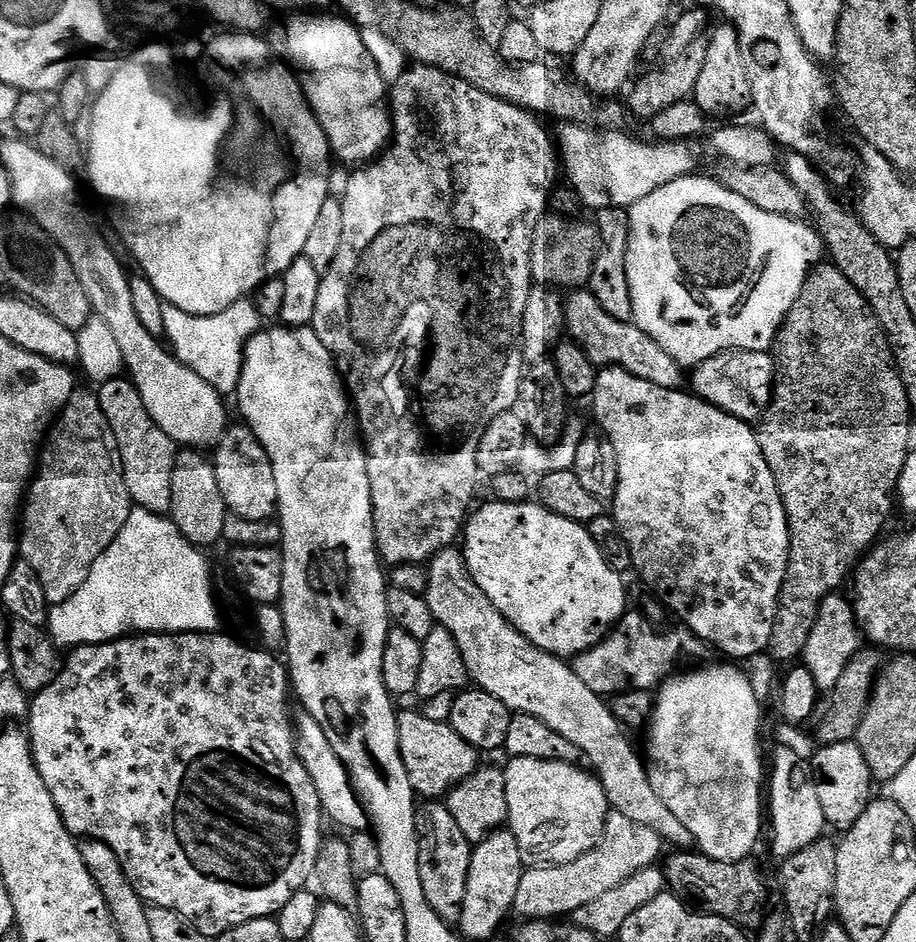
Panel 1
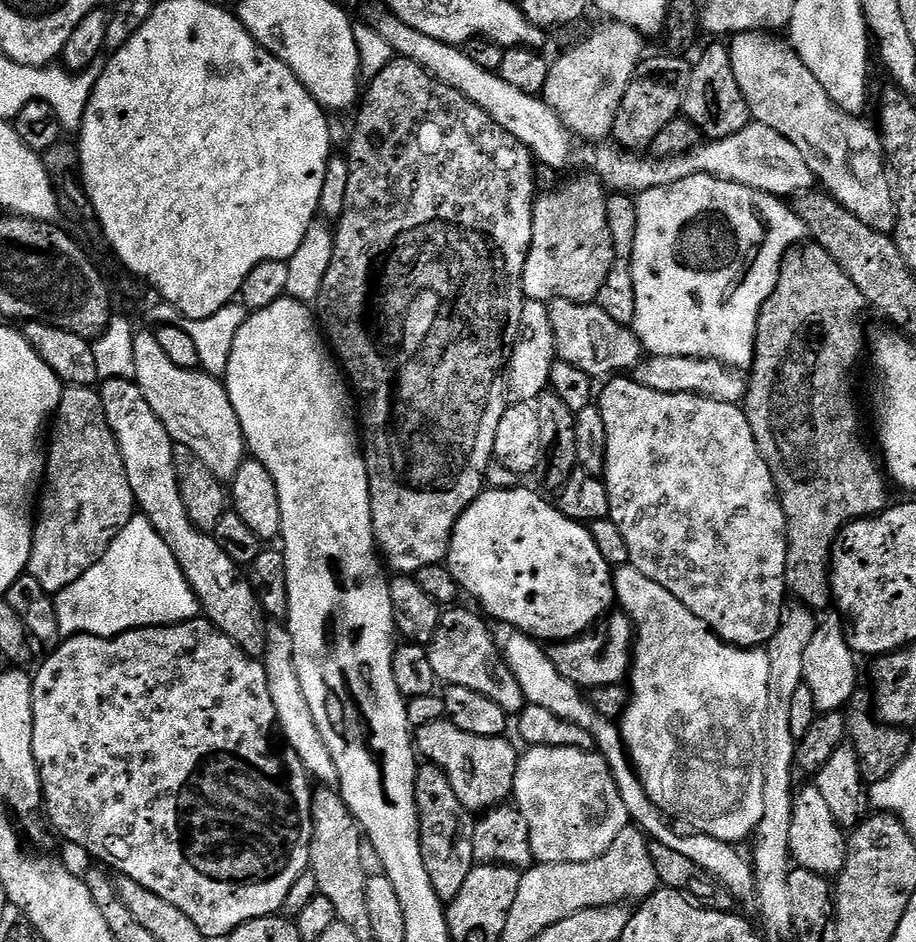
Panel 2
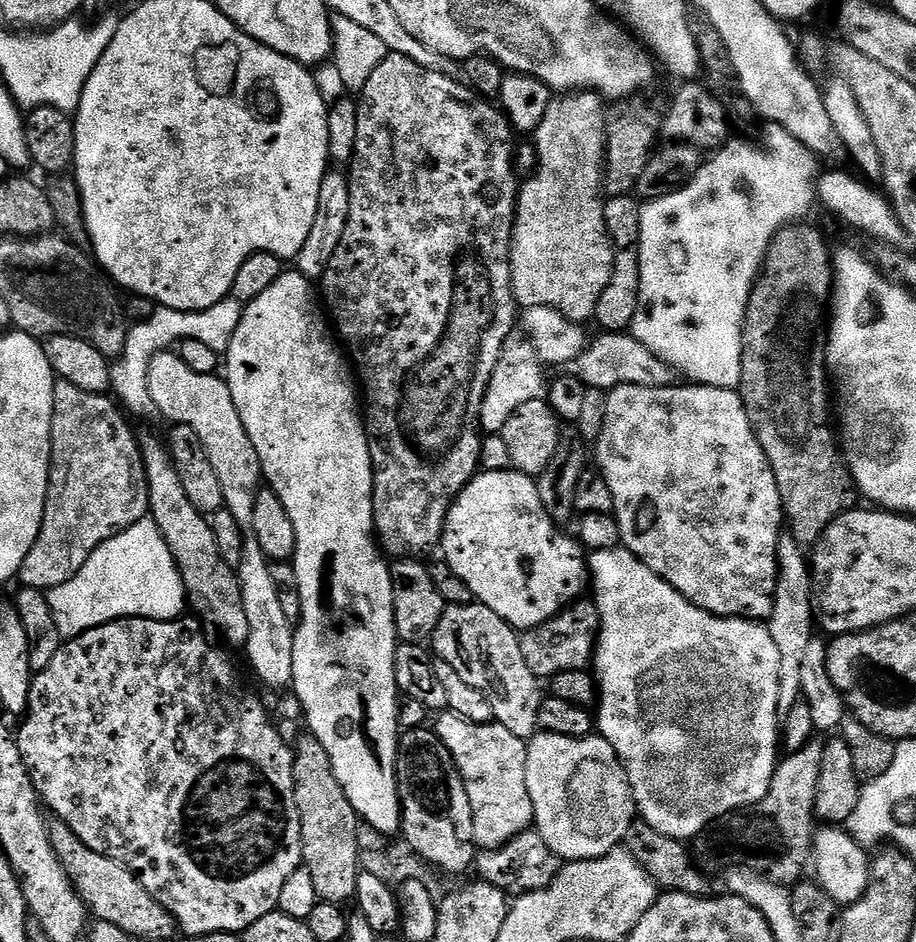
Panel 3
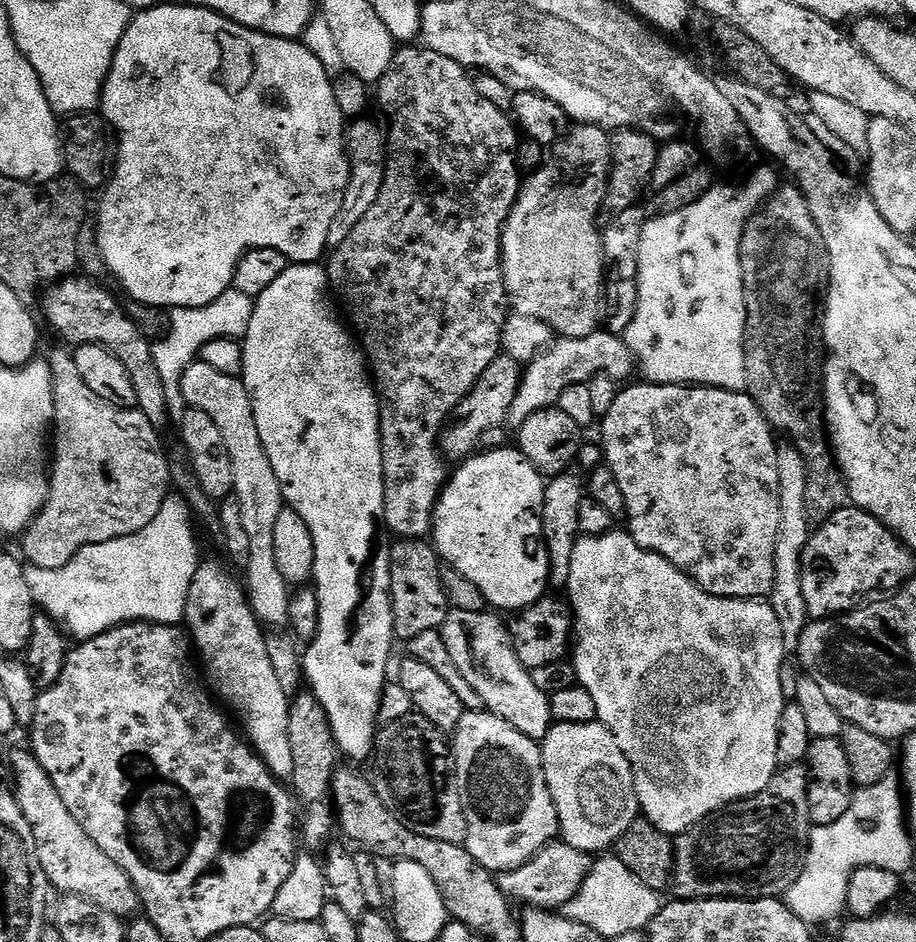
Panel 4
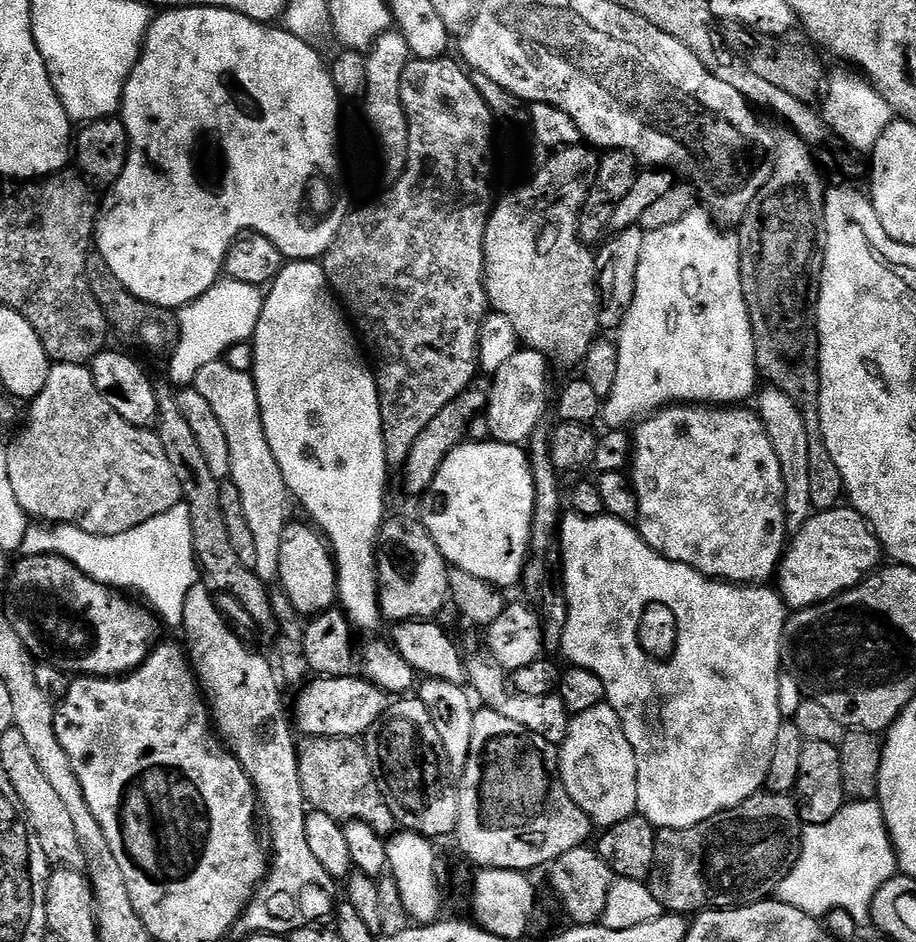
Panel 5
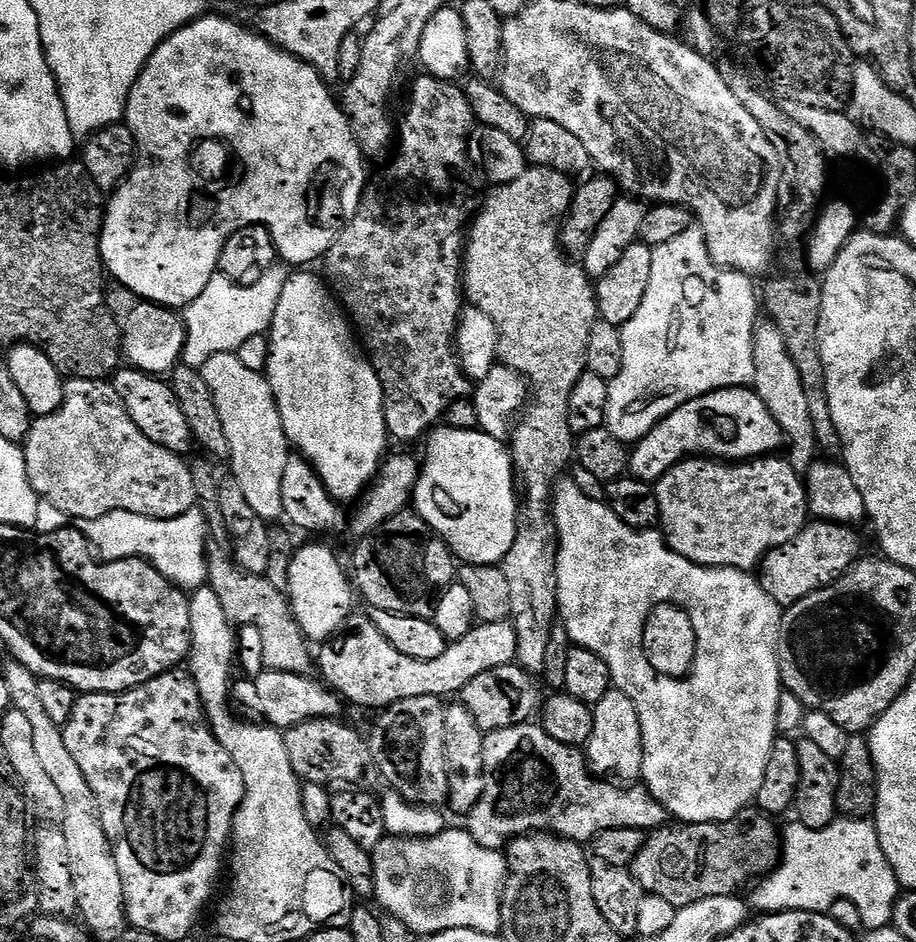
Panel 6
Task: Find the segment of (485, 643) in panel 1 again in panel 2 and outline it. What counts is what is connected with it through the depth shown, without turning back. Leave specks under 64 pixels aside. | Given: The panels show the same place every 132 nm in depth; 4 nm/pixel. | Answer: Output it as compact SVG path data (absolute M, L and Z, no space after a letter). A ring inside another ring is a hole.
M502 623L495 625L494 635L496 645L504 653L504 661L514 674L518 686L522 686L522 694L527 703L542 706L553 714L558 714L558 718L566 718L566 722L574 722L582 726L582 730L590 730L596 743L596 751L610 766L612 777L618 786L618 794L626 805L629 821L655 843L670 846L670 850L675 850L678 854L686 854L690 862L702 866L702 870L711 874L736 901L751 901L756 894L756 869L753 868L751 859L745 853L743 856L737 845L727 844L726 841L714 838L705 832L690 830L687 824L665 816L658 806L654 806L654 802L650 802L650 794L646 794L638 778L620 733L619 723L602 718L602 714L594 710L591 699L576 685L562 678L558 670L554 670L554 662L550 662L547 651L532 637L519 632L514 626Z

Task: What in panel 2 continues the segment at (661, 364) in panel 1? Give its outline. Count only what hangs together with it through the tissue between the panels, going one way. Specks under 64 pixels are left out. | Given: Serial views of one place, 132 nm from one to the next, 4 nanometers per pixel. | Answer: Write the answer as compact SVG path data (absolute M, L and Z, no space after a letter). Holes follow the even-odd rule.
M554 300L548 304L550 326L554 326L556 355L570 366L578 366L593 378L612 378L617 374L628 374L635 369L645 355L640 339L626 324L614 322L596 303L579 304L569 300Z

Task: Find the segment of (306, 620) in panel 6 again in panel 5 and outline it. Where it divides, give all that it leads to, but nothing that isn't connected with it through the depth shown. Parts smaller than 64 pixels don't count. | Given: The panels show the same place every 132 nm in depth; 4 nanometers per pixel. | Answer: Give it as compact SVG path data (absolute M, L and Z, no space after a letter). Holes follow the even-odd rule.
M289 522L284 527L282 551L278 557L278 574L280 575L279 587L305 617L311 618L326 612L337 603L336 561L327 540L311 523Z

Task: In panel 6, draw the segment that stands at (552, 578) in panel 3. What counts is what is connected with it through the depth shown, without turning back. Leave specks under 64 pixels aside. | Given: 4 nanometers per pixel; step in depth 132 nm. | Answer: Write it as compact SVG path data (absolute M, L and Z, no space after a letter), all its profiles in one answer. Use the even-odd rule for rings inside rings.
M437 426L427 433L427 440L414 493L416 515L431 526L461 561L499 565L514 542L518 523L518 481L511 451L505 441L490 438L490 434L474 428Z

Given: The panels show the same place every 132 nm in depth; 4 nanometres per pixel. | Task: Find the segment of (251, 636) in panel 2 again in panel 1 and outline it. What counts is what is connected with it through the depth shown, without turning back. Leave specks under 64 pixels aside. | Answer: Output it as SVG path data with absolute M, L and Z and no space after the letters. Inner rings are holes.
M117 378L101 384L98 388L98 395L102 414L106 414L106 422L110 422L110 430L114 430L116 435L122 474L126 478L126 490L130 494L133 505L167 517L172 511L170 474L174 474L177 444L156 425L154 418L150 418L131 379Z

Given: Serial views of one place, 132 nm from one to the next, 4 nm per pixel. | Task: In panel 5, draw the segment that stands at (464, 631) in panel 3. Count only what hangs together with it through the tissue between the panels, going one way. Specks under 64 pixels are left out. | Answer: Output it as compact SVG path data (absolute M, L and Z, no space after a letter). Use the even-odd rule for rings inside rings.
M491 654L483 655L472 657L469 655L466 660L468 684L478 700L478 695L480 695L481 701L479 700L479 703L483 707L502 714L502 718L510 718L510 722L518 722L518 726L526 726L526 730L540 735L541 738L546 738L546 742L557 746L563 744L568 733L570 713L562 702L560 695L531 696L516 691L512 686L509 673L504 671L504 667L497 662L495 656Z

